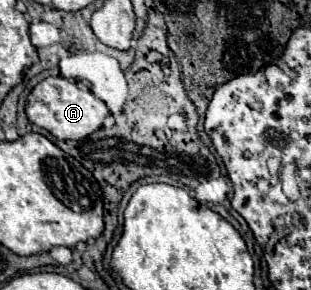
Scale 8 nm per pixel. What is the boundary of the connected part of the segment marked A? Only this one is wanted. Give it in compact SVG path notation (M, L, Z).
M48 76L42 82L38 82L34 90L28 94L26 102L28 120L48 130L54 138L62 140L82 140L90 136L102 126L108 114L110 114L108 106L102 100L98 100L90 90L84 90L76 82L70 82L62 76Z

